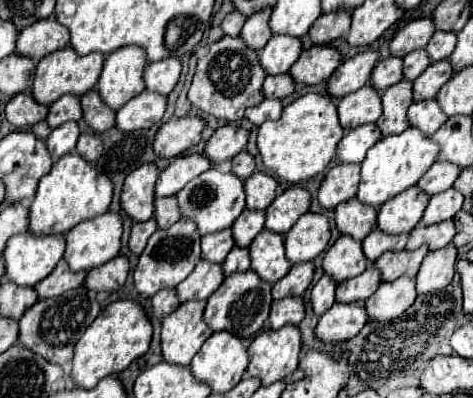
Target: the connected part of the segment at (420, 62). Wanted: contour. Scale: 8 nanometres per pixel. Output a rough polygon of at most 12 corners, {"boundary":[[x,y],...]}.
{"boundary":[[425,49],[403,59],[403,79],[415,81],[427,67]]}

